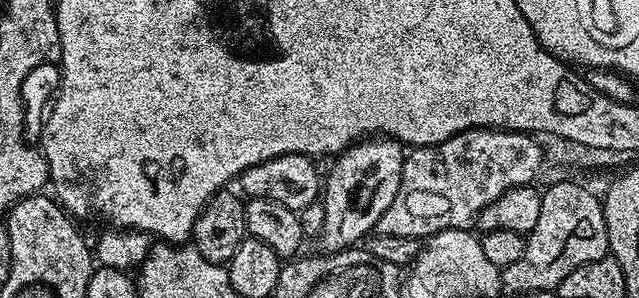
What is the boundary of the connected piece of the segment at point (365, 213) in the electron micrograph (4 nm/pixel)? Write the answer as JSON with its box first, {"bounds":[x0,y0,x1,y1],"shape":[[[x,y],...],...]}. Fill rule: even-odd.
{"bounds":[320,135,404,254],"shape":[[[381,135],[371,136],[369,139],[363,139],[354,142],[348,146],[344,152],[337,154],[333,158],[334,166],[330,169],[330,174],[324,177],[324,192],[320,200],[324,207],[324,231],[320,238],[320,244],[323,245],[327,254],[339,253],[342,249],[349,249],[357,246],[362,236],[375,232],[380,215],[392,207],[392,199],[396,199],[396,191],[400,187],[402,178],[402,163],[404,160],[404,149],[399,142]]]}

